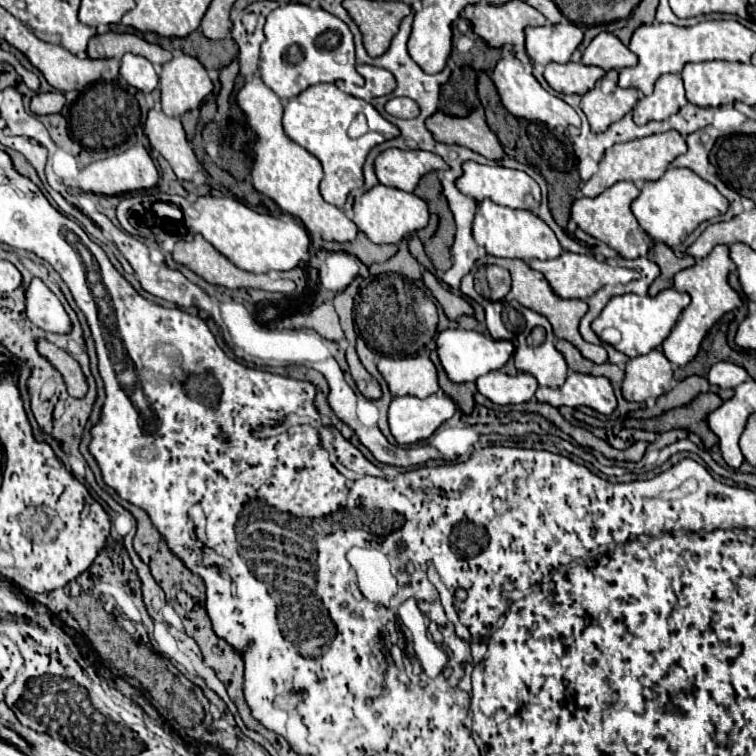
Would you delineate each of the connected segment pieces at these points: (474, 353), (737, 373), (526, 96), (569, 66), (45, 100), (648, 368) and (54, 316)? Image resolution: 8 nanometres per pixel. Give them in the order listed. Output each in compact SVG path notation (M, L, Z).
M446 329L438 335L438 357L442 361L442 367L446 369L450 381L454 383L466 383L476 381L480 375L486 375L488 371L502 369L508 359L514 355L512 341L496 341L492 337L486 337L476 331L464 331L464 329Z
M718 361L716 365L712 365L712 369L708 373L710 385L722 387L722 389L734 389L740 383L748 381L748 377L750 375L746 373L746 369L734 365L734 363L728 363L728 361Z
M504 55L498 63L496 63L496 69L492 73L492 81L498 89L498 95L502 99L502 105L518 119L528 119L528 121L534 121L534 123L543 123L549 129L555 129L556 127L568 127L568 125L574 125L574 127L580 127L580 117L578 113L566 103L562 101L560 97L548 93L546 89L542 89L542 85L536 81L536 77L526 71L522 67L522 63L512 57L512 55Z
M548 63L544 69L544 79L548 85L564 95L584 95L588 93L600 77L604 77L606 71L600 67L588 67L584 63Z
M50 91L50 93L36 93L30 103L30 111L34 115L50 115L50 113L60 113L66 103L66 97L60 91Z
M654 349L628 361L622 395L626 401L646 401L648 397L660 397L668 393L674 385L676 381L670 361L662 351Z
M34 279L26 291L26 313L28 319L44 331L60 335L72 331L72 321L60 299L40 279Z

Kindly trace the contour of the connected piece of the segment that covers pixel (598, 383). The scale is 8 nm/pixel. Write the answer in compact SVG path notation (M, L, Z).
M570 373L566 383L558 389L538 387L536 399L550 403L554 407L570 405L570 407L590 407L602 415L610 415L616 409L614 389L608 379L592 377L582 373Z

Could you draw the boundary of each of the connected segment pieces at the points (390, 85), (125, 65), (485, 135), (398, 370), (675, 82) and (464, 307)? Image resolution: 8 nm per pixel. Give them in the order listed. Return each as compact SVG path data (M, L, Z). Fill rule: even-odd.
M358 65L356 71L364 77L366 85L364 89L368 91L370 97L382 97L388 95L396 89L396 79L390 71L382 67L372 67L372 65Z
M126 53L122 57L122 67L120 67L120 75L136 89L150 93L152 89L156 89L158 85L158 75L154 71L154 65L142 57L142 55L134 55L134 53Z
M482 109L472 111L468 117L448 117L444 113L436 113L426 121L426 127L436 141L468 147L490 161L500 161L506 155L498 137L486 125Z
M428 355L408 359L380 357L378 371L388 383L392 395L414 395L424 399L440 389L436 367Z
M662 75L656 81L654 93L648 97L642 97L638 105L634 107L634 123L646 125L650 121L664 121L670 115L674 115L680 107L684 107L686 93L680 75Z
M424 271L424 279L422 281L432 291L436 301L442 305L442 309L444 309L448 319L458 319L462 315L474 315L472 305L464 297L460 297L460 295L452 293L450 289L446 289L430 271Z

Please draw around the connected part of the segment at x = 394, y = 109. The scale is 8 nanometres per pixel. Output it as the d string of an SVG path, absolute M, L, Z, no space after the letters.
M394 97L386 103L386 111L394 117L400 119L414 119L416 115L420 115L420 107L416 101L408 99L408 97Z

